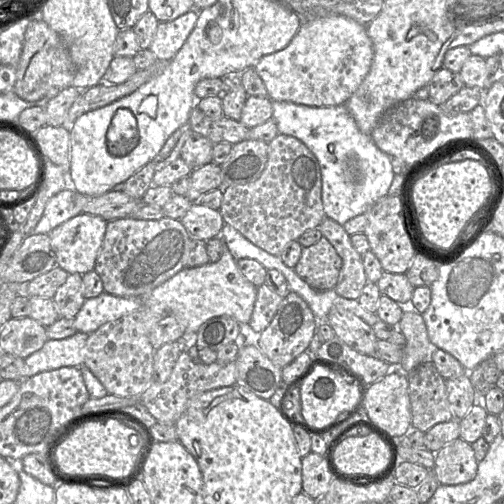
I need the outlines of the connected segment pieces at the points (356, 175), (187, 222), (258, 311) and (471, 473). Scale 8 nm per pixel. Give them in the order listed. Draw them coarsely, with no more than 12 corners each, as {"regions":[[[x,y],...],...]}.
{"regions":[[[273,101],[280,134],[316,156],[325,216],[388,194],[391,156],[345,104]],[[192,203],[180,221],[191,238],[220,236],[219,209]],[[265,283],[257,287],[248,322],[252,335],[267,328],[283,299]],[[458,437],[435,453],[432,473],[441,485],[476,476],[472,445]]]}

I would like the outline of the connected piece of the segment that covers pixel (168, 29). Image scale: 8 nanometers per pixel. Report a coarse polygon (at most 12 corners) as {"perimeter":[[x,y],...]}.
{"perimeter":[[199,11],[160,22],[149,50],[171,61],[193,31]]}

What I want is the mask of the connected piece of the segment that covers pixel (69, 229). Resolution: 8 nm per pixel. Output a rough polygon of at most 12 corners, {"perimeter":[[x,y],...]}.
{"perimeter":[[80,213],[48,233],[56,265],[94,270],[107,221]]}

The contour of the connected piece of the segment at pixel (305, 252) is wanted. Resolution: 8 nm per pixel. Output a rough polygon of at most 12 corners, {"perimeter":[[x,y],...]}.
{"perimeter":[[324,236],[294,267],[317,291],[334,289],[341,257]]}

